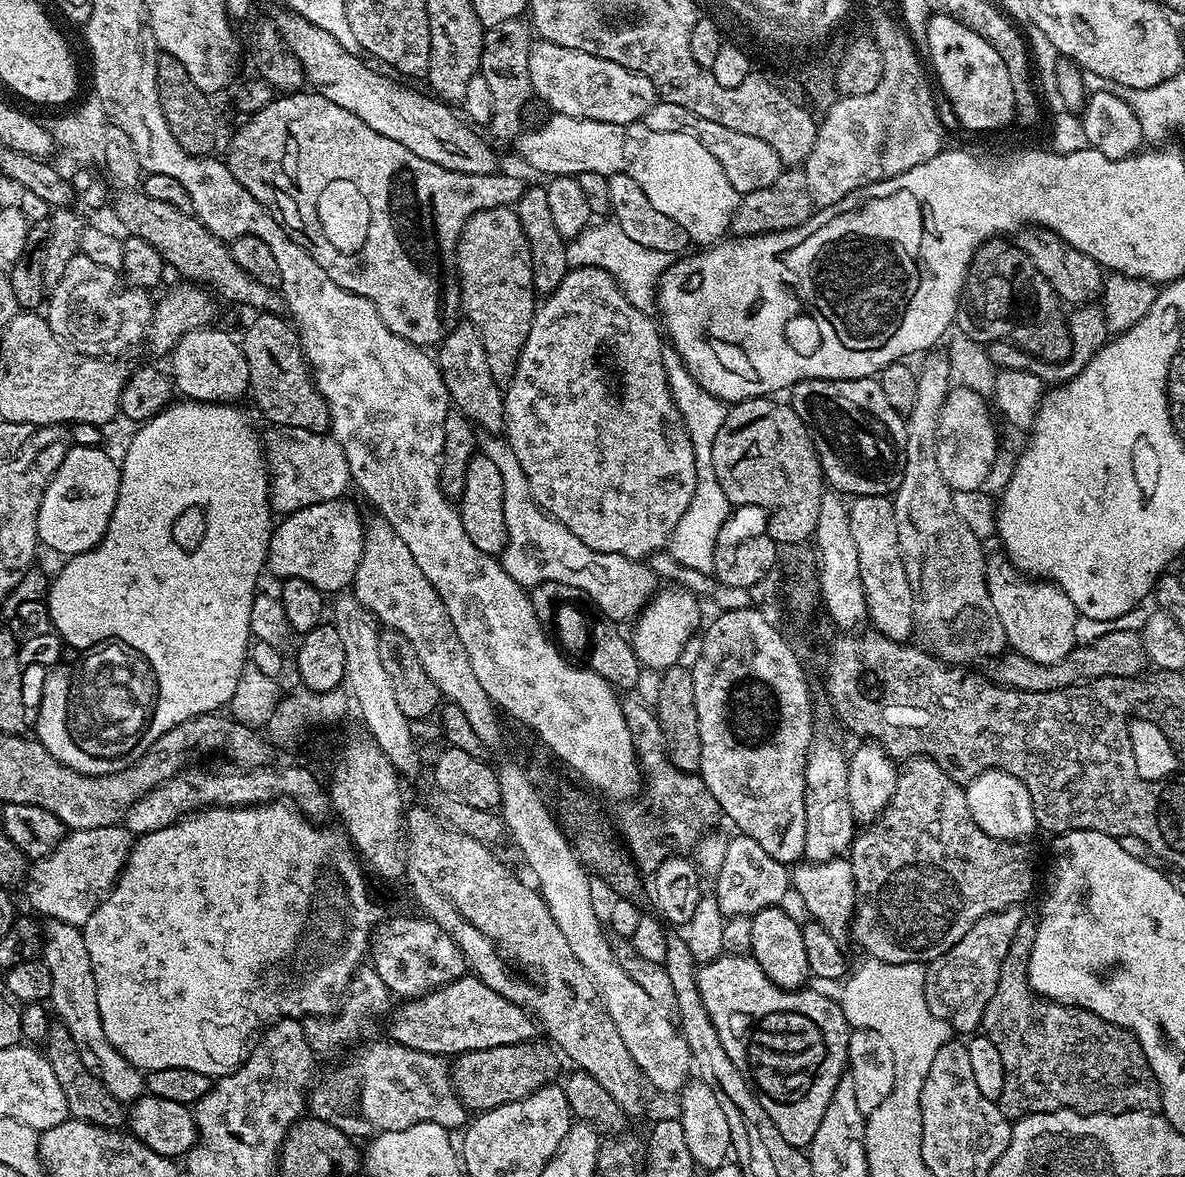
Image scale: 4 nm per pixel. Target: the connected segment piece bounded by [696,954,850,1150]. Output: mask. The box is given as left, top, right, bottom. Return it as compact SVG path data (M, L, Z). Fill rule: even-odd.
M723 954L716 960L701 963L696 969L696 981L702 1006L706 1006L714 1030L722 1040L722 1047L726 1054L730 1054L730 1062L734 1062L734 1066L738 1066L740 1073L748 1079L758 1102L762 1102L762 1110L766 1110L774 1126L778 1126L778 1134L782 1134L782 1138L786 1138L790 1146L807 1149L848 1066L850 1025L846 1022L839 1003L833 997L831 1000L830 997L815 992L812 986L795 990L780 988L770 982L770 978L766 978L762 966L758 966L751 955Z

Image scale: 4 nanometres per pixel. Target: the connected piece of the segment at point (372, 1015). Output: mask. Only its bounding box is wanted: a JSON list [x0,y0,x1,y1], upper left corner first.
[301,964,392,1056]

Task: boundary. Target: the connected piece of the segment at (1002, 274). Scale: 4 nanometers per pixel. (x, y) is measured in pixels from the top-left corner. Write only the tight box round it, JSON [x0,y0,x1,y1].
[954,238,1072,366]

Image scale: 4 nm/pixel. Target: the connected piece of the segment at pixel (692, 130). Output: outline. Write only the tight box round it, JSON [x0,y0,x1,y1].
[642,100,782,194]

